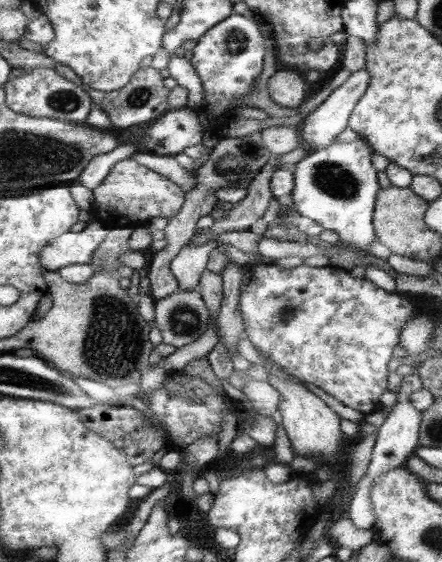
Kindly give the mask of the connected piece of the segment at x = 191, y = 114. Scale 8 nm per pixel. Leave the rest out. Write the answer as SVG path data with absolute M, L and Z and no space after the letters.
M188 106L169 111L141 134L141 149L139 149L139 152L173 157L176 154L183 153L185 148L202 144L204 131L202 125L199 124L199 113L200 111Z

